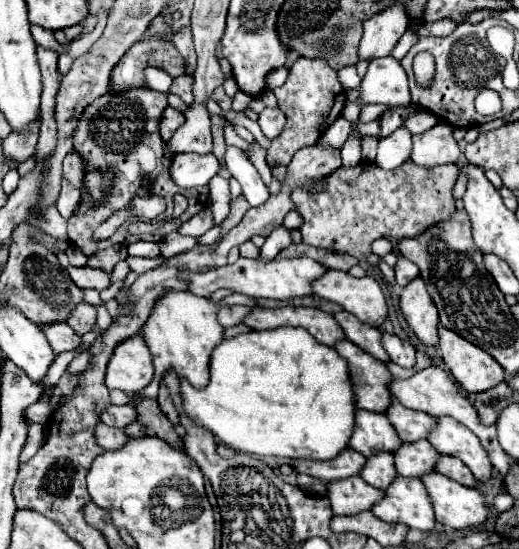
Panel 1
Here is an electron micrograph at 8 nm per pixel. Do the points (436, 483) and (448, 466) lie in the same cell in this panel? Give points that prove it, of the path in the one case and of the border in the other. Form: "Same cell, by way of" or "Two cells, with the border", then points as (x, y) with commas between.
Two cells, with the border (436, 470), (439, 473), (441, 473), (441, 475), (449, 477), (450, 480), (456, 481), (459, 485), (475, 488)

